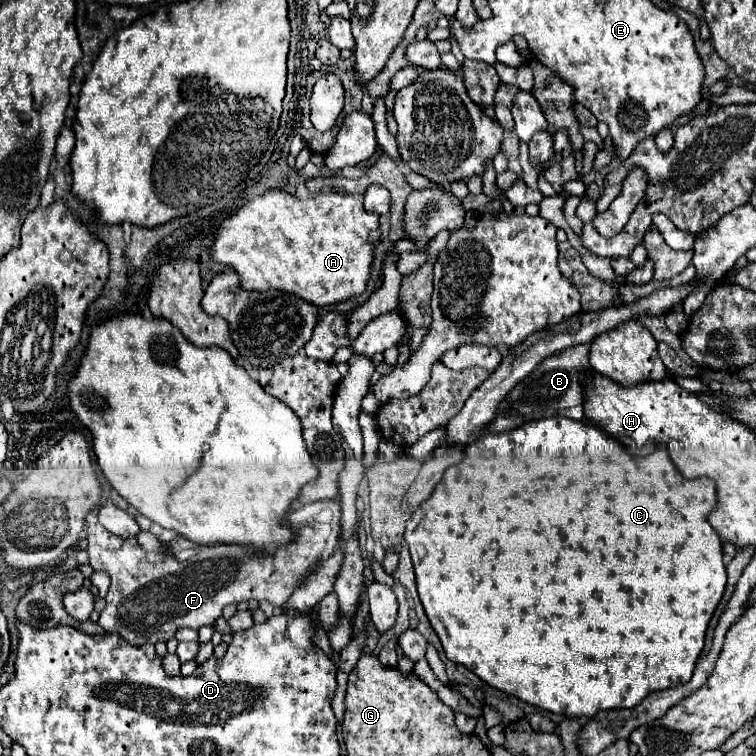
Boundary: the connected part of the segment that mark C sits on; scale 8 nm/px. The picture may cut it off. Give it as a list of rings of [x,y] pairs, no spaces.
[[[554,415],[548,419],[538,419],[532,423],[524,423],[516,429],[504,431],[504,433],[488,433],[482,435],[476,443],[470,443],[464,449],[464,459],[452,467],[448,467],[444,471],[444,477],[440,479],[440,483],[434,487],[434,493],[428,501],[422,503],[422,507],[410,517],[410,521],[406,523],[406,533],[404,539],[408,541],[408,548],[411,555],[412,563],[414,563],[414,573],[416,573],[416,585],[418,585],[418,595],[420,601],[424,605],[424,611],[430,619],[432,629],[436,631],[436,635],[442,641],[444,653],[450,661],[466,665],[472,673],[476,673],[482,681],[486,681],[490,687],[496,687],[512,697],[518,697],[534,707],[552,711],[552,713],[560,713],[566,717],[594,717],[598,711],[604,709],[616,709],[616,707],[634,707],[636,703],[640,703],[646,695],[650,695],[652,691],[662,691],[668,687],[676,687],[680,683],[686,683],[692,677],[696,659],[700,655],[700,651],[704,649],[704,637],[706,637],[706,629],[708,623],[716,611],[718,601],[722,599],[724,587],[726,587],[726,567],[722,563],[722,541],[718,537],[718,533],[714,531],[714,527],[708,523],[708,513],[714,509],[716,505],[716,485],[712,479],[708,477],[698,477],[698,479],[684,479],[678,469],[674,467],[674,463],[668,457],[666,449],[656,449],[650,455],[645,457],[628,457],[628,451],[624,451],[624,447],[620,447],[620,443],[616,443],[616,439],[612,439],[610,435],[604,435],[604,431],[596,429],[594,425],[582,423],[582,421],[574,421],[568,419],[564,415]]]

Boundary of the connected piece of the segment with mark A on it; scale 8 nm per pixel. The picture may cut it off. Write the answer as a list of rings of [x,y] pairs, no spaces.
[[[270,189],[220,223],[216,243],[210,245],[210,257],[232,267],[246,291],[266,291],[266,287],[274,287],[278,291],[294,293],[318,307],[328,307],[366,291],[366,281],[370,279],[372,245],[378,239],[378,215],[364,211],[360,193],[340,195],[336,191],[322,191],[314,197],[298,199],[284,189]]]

